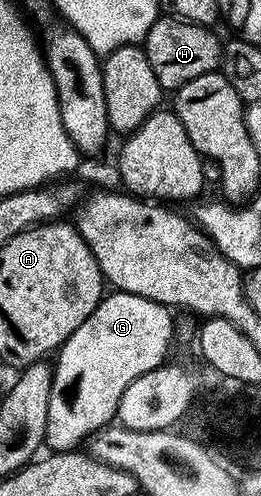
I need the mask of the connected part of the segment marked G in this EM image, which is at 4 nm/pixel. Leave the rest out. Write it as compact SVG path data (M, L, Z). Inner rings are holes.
M116 291L105 294L94 313L90 313L90 317L86 317L86 321L82 321L74 333L70 333L55 356L57 359L50 385L50 413L46 421L44 442L53 452L77 450L83 439L84 442L91 440L96 432L103 431L117 418L119 399L126 387L135 378L150 373L165 362L164 354L172 343L172 315L169 308L162 303L155 303L153 299Z

